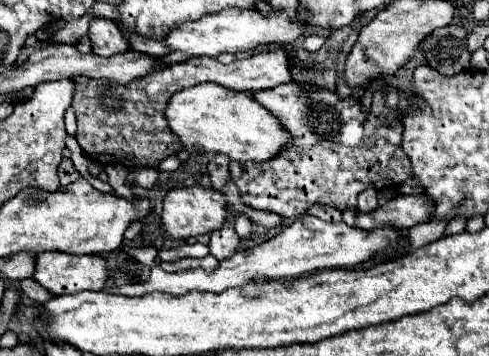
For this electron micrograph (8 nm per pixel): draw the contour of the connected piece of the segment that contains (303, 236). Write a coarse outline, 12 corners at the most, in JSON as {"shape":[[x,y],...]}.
{"shape":[[301,215],[217,269],[167,273],[105,289],[141,297],[223,293],[265,279],[351,269],[395,247],[399,231],[363,231]]}

